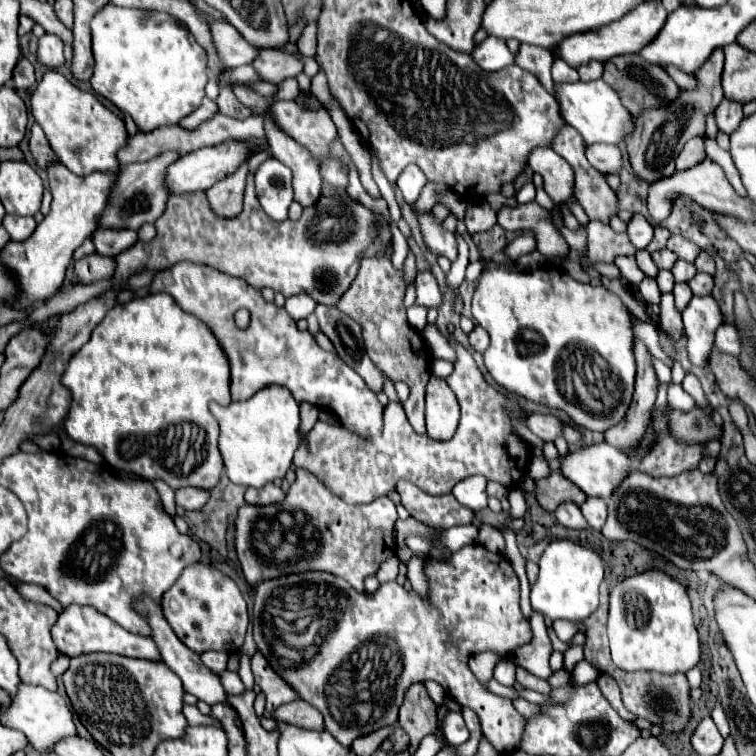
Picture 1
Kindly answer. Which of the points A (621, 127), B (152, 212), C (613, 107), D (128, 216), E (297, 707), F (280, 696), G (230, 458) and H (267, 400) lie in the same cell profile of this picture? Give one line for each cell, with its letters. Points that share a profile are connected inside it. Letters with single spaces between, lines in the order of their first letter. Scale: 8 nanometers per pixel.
A C
B D
E
F
G H

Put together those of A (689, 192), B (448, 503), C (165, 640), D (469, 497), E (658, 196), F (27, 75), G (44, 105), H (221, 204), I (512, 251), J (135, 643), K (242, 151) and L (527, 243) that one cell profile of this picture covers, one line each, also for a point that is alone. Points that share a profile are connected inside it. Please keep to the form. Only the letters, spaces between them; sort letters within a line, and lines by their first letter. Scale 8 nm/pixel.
A E
B
C
D
F
G
H
I L
J
K

